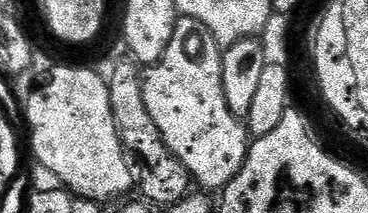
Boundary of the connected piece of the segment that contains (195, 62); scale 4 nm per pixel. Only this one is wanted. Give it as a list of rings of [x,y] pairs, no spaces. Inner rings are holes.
[[[183,17],[177,18],[174,37],[166,45],[166,53],[143,72],[146,110],[154,117],[162,141],[186,165],[188,174],[208,193],[223,192],[224,186],[242,169],[248,156],[250,136],[245,120],[230,113],[226,93],[222,89],[221,44],[202,25]]]

